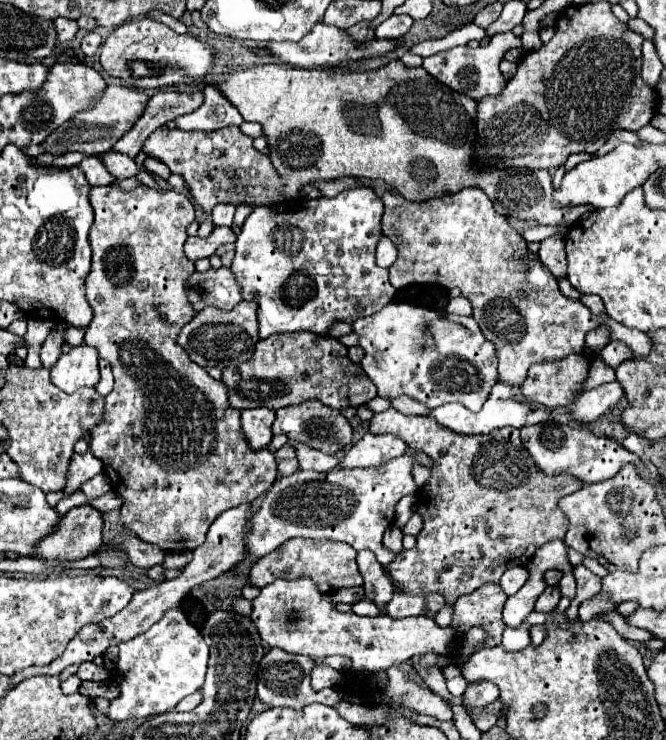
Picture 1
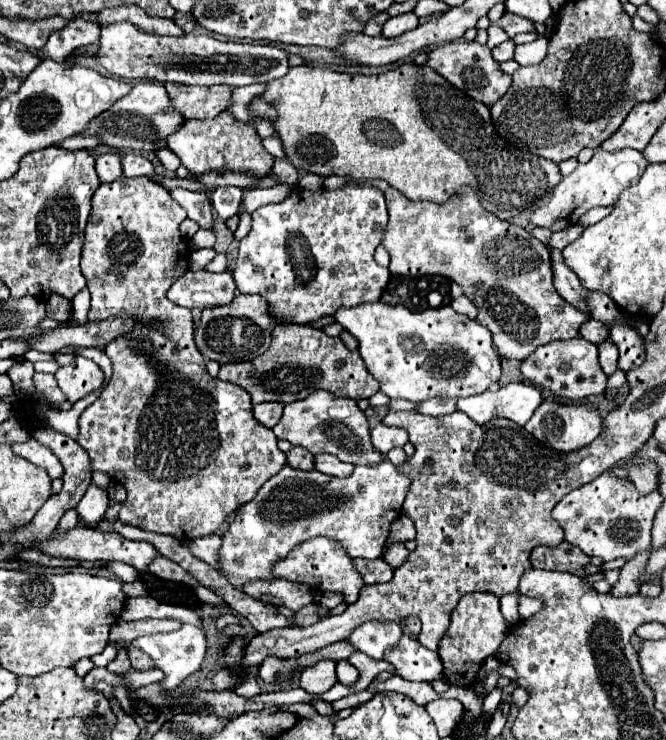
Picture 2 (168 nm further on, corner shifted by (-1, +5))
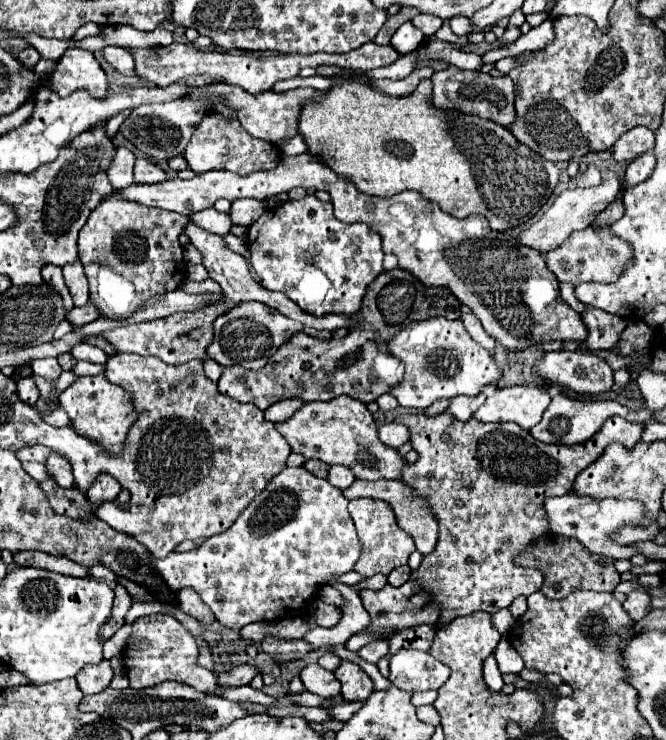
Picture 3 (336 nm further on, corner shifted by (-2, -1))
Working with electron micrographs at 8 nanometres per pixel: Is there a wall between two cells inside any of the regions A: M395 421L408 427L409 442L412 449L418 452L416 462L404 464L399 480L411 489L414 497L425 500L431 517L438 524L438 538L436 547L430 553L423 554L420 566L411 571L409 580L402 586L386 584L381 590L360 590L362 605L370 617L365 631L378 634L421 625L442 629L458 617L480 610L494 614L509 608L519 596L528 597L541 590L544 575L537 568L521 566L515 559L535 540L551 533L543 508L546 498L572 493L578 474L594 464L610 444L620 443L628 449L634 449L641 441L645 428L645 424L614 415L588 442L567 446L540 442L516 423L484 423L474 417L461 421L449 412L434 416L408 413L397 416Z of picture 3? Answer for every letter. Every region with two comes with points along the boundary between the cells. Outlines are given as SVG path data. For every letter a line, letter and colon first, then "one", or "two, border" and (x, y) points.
A: one

